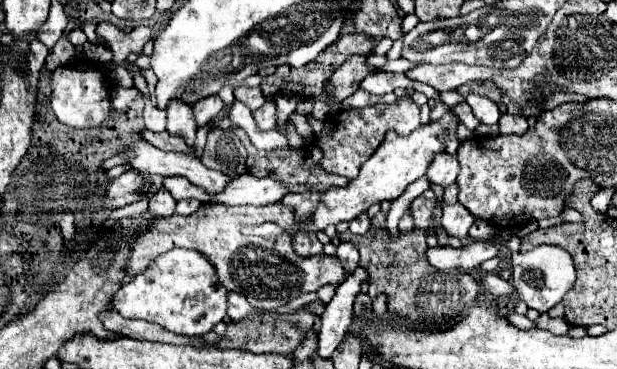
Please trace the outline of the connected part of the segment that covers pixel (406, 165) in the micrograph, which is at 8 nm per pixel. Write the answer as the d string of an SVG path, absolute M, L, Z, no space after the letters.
M451 110L437 122L421 124L417 130L413 130L409 136L401 136L397 132L387 132L385 140L381 146L373 152L373 156L361 166L361 172L355 180L349 182L347 188L329 188L327 192L303 192L303 194L287 194L283 198L283 204L289 204L295 208L295 218L297 224L303 222L307 216L313 218L309 224L309 230L319 232L325 230L325 226L333 224L337 226L339 222L349 222L357 218L361 212L365 212L371 204L383 202L383 200L395 200L403 194L403 190L421 178L429 164L433 162L433 156L445 152L445 144L439 140L441 136L451 136L457 134L457 114Z

